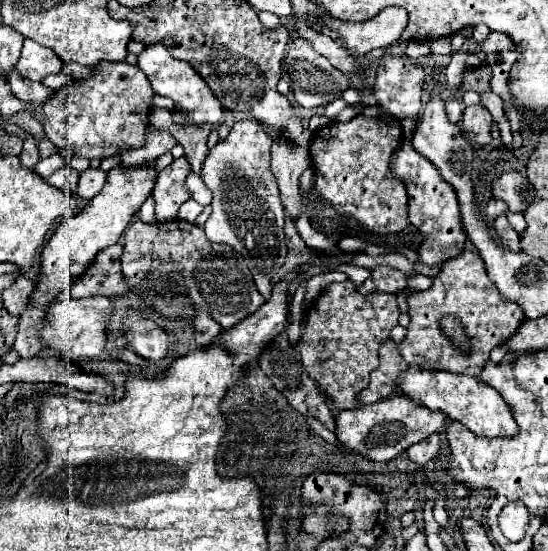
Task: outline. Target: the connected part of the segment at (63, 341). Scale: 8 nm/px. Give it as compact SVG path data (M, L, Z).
M100 295L84 297L84 299L68 297L64 301L54 303L50 309L52 309L52 315L40 331L42 339L46 341L46 345L50 349L58 349L62 355L66 355L74 361L102 353L102 349L106 345L106 335L108 335L108 321L114 311L114 305L108 297L100 297Z

